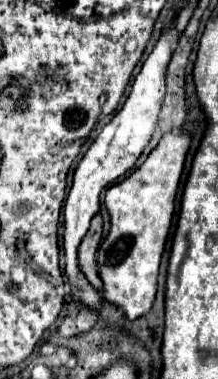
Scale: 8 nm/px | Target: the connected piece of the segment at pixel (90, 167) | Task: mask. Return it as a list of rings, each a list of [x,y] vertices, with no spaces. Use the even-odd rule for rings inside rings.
[[[172,21],[172,25],[168,25],[162,31],[162,37],[160,37],[158,45],[154,47],[154,51],[146,59],[142,71],[138,73],[124,107],[102,129],[102,133],[90,145],[88,153],[84,155],[84,159],[78,163],[78,167],[74,171],[72,189],[70,189],[66,205],[64,205],[64,249],[66,249],[66,253],[64,253],[64,261],[66,261],[64,273],[68,277],[74,303],[78,303],[80,307],[102,311],[100,293],[90,287],[90,283],[86,281],[86,277],[82,277],[82,273],[78,269],[78,255],[76,255],[78,245],[80,245],[82,237],[86,235],[92,217],[100,211],[100,193],[102,193],[102,189],[116,183],[126,171],[130,171],[134,167],[134,163],[138,161],[138,157],[142,155],[144,147],[148,145],[148,141],[154,133],[158,111],[160,111],[160,105],[162,105],[162,99],[164,99],[164,75],[166,75],[168,61],[172,57],[176,37],[178,37],[178,29],[176,29],[176,23]]]

